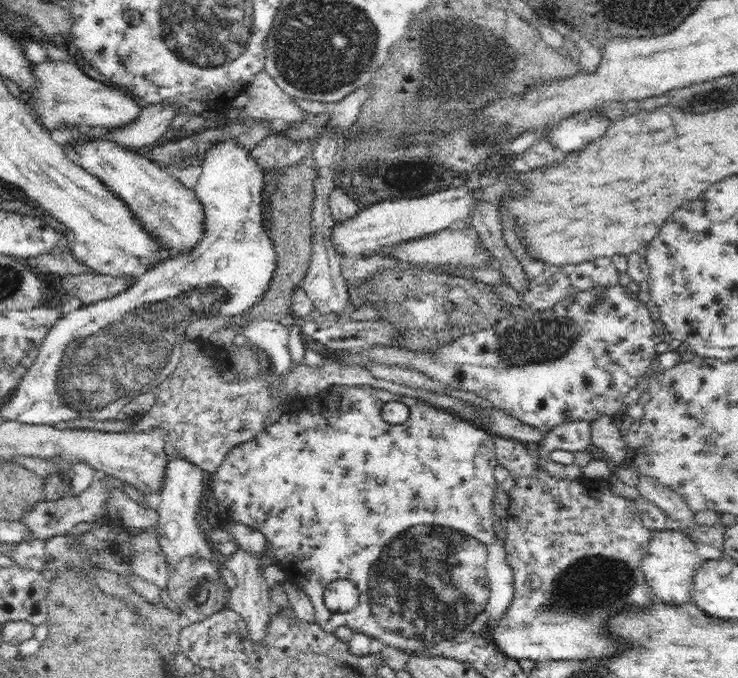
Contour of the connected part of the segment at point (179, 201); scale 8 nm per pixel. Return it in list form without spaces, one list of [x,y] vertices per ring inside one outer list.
[[[102,141],[86,143],[79,146],[80,166],[98,177],[132,211],[157,250],[166,250],[170,259],[191,255],[207,238],[207,212],[198,193],[171,176],[164,166],[132,152]]]

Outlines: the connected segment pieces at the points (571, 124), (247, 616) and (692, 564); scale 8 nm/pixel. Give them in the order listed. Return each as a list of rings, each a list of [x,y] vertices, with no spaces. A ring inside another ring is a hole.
[[[601,108],[579,113],[549,133],[557,146],[558,153],[562,156],[580,150],[602,136],[606,136],[613,122],[602,112]]]
[[[238,549],[231,557],[225,559],[224,567],[227,567],[234,573],[237,585],[227,593],[227,607],[241,616],[245,622],[246,634],[252,645],[259,647],[265,641],[268,627],[271,619],[271,596],[270,588],[259,571],[258,562],[260,559],[256,556],[248,555],[241,549]]]
[[[681,530],[658,531],[649,543],[646,558],[642,560],[642,571],[656,600],[662,600],[668,605],[682,605],[692,602],[693,579],[700,566],[700,556],[697,554],[697,545]]]

